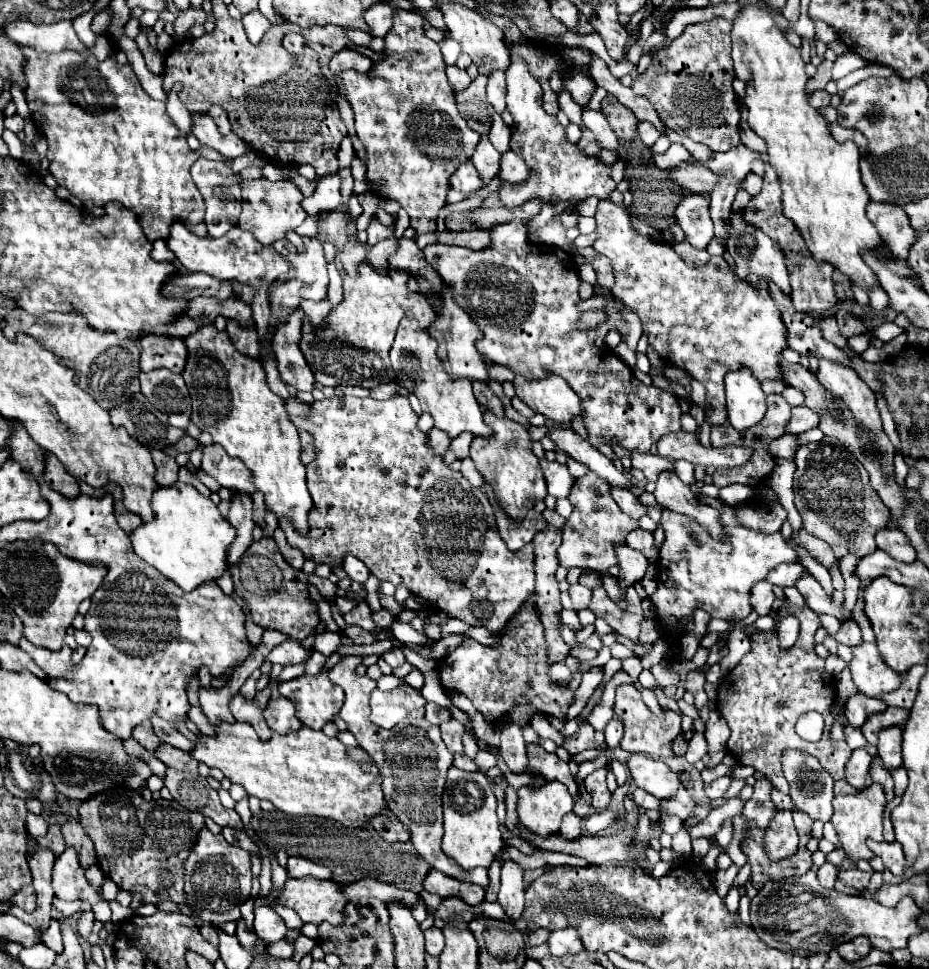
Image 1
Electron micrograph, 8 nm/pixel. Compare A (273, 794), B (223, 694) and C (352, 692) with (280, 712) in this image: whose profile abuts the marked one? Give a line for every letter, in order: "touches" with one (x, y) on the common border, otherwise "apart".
A: touches (286, 732)
B: apart
C: apart

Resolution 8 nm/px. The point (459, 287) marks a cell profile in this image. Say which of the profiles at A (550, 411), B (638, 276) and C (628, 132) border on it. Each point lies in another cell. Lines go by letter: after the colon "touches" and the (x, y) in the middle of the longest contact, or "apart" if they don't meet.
A: touches (558, 376)
B: touches (629, 309)
C: apart

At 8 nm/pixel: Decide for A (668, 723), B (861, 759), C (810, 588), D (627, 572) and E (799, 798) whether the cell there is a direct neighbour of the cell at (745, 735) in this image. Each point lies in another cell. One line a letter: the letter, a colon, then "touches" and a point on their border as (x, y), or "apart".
A: apart
B: touches (846, 763)
C: touches (811, 609)
D: apart
E: touches (782, 763)

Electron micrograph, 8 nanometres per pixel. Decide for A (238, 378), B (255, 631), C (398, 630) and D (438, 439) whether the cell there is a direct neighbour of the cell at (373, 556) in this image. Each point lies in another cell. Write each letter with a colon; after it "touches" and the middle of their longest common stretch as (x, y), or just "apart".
A: touches (309, 510)
B: apart
C: apart
D: touches (431, 447)

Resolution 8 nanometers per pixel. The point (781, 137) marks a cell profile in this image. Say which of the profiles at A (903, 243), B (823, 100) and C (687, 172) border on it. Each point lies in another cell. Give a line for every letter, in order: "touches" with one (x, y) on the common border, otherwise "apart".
A: touches (872, 223)
B: touches (811, 104)
C: apart

